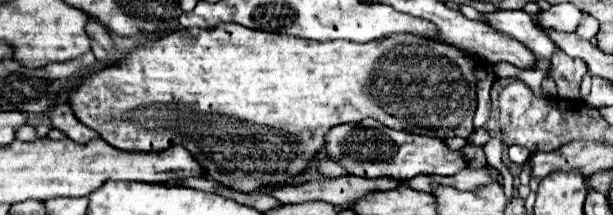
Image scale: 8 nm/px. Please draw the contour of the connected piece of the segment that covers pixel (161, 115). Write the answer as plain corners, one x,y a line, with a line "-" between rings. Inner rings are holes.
223,23
221,27
213,27
211,31
205,29
181,29
175,33
165,35
165,39
145,43
141,47
135,47
133,51
127,53
127,57
119,63
113,63
113,67
105,67
101,71
95,71
69,95
69,105
73,109
73,115
87,127
99,133
109,145
123,149
123,151
163,151
171,145
183,145
207,171
209,175
223,183
225,187
231,187
235,191
243,193
253,193
253,191
271,191
275,187
287,185
293,177
297,177
305,165
313,161
313,157
323,149
325,133
341,123
349,121
361,121
365,117
373,117
375,121
383,123
389,129
397,131
409,131
417,135
433,135
439,139
447,137
463,137
469,139
473,133
473,115
477,107
477,95
475,95
475,59
467,57
461,49
455,47
445,47
439,41
429,41
429,39
419,39
413,35
391,35
385,39
377,39
371,43
353,43
353,41
309,41
309,39
299,39
291,35
281,35
281,33
269,33
269,31
255,31
241,27
237,23

